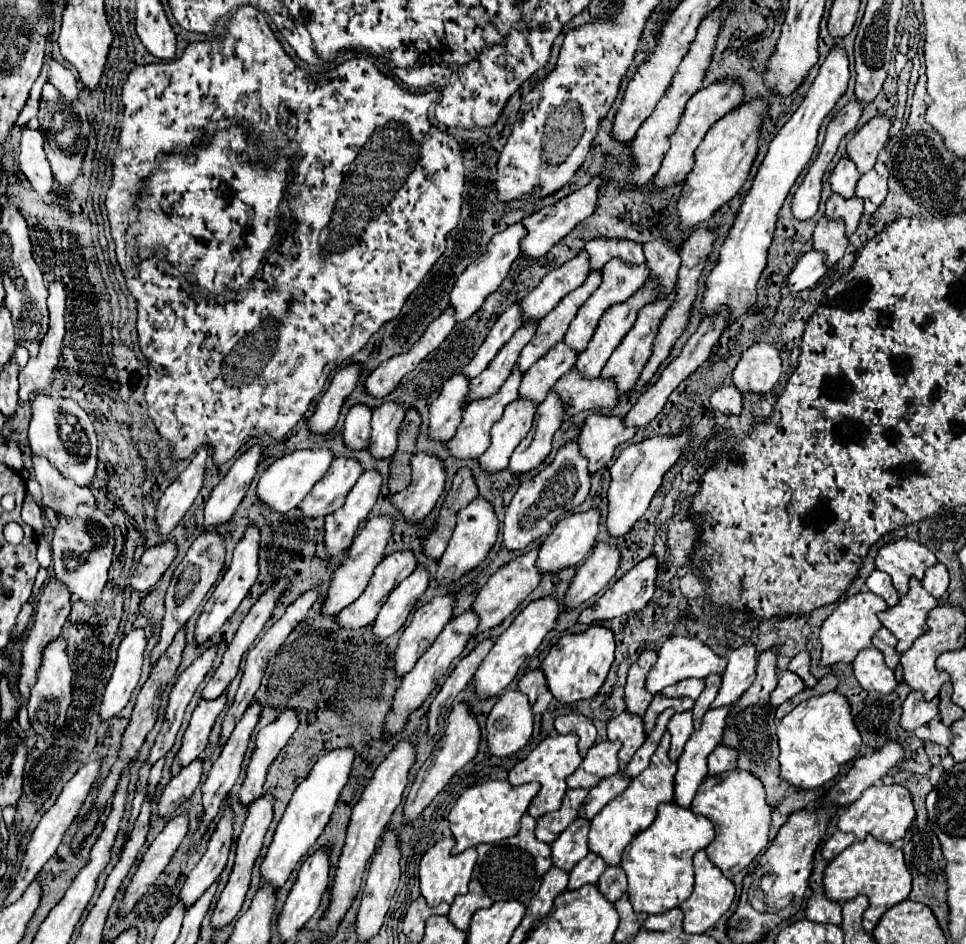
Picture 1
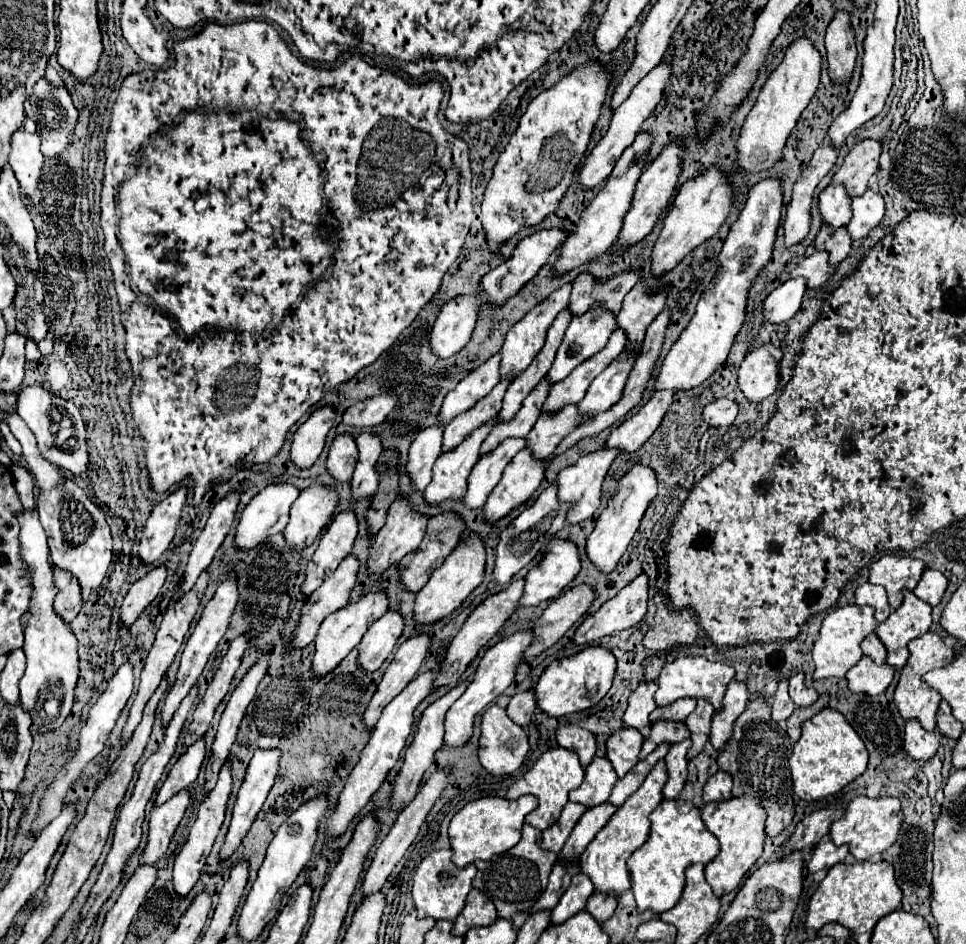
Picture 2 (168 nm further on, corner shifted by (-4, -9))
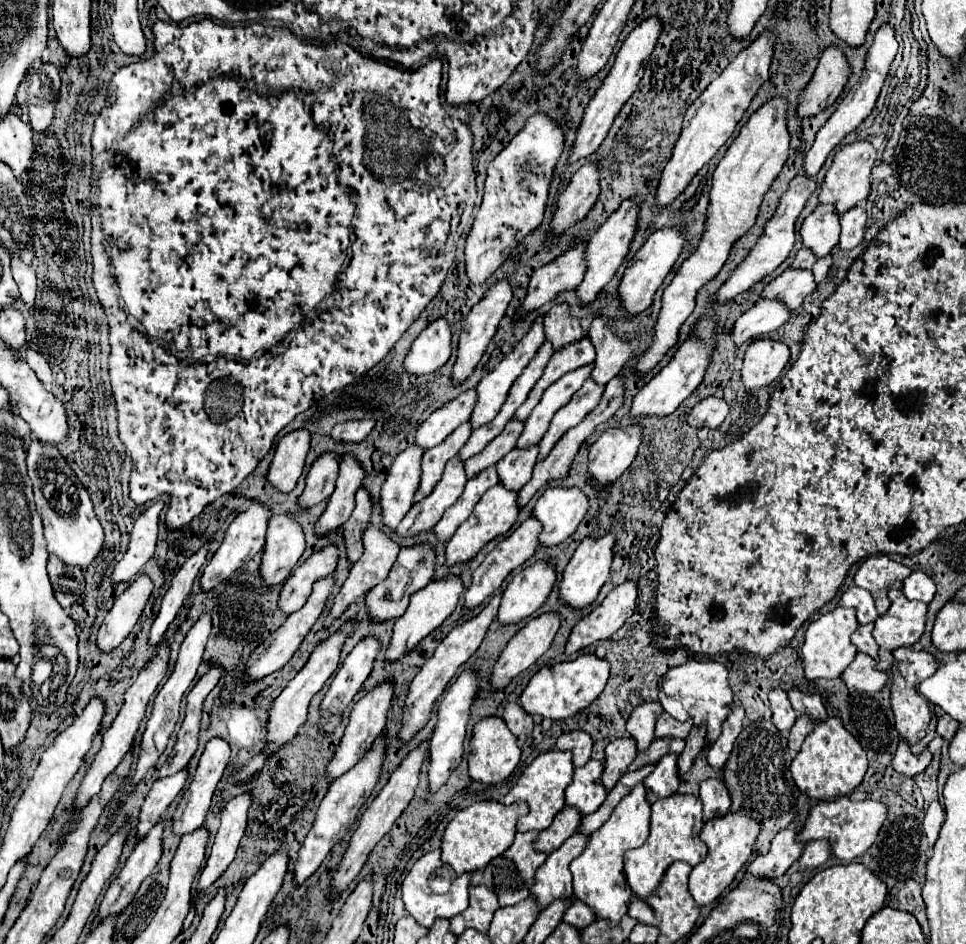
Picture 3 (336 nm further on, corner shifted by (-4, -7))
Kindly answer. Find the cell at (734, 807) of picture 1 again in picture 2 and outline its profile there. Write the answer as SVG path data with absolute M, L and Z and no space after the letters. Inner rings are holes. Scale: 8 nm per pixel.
M724 771L714 773L704 785L704 801L710 803L702 807L702 821L706 829L720 841L720 853L706 865L704 873L714 893L722 897L732 889L736 889L744 879L744 875L750 871L750 867L754 867L754 863L760 859L766 839L764 833L766 809L760 805L760 801L756 801L756 797L732 797L732 777L728 777L728 773Z

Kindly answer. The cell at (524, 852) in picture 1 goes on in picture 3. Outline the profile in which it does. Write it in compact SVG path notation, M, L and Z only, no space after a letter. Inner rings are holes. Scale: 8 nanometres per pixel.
M536 831L516 833L516 839L506 853L502 853L498 859L492 859L484 871L472 873L472 885L484 885L484 887L492 889L498 895L500 907L512 907L512 905L528 899L528 895L530 895L528 889L534 883L534 873L548 857L548 855L542 855L542 853L534 851L536 837L538 837Z

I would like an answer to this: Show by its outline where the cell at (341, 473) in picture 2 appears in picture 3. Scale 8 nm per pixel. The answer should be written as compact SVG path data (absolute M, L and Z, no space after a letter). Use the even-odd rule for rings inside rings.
M326 453L314 461L306 475L306 487L298 497L298 509L306 511L332 495L334 481L338 475L338 463L340 461L334 453Z

